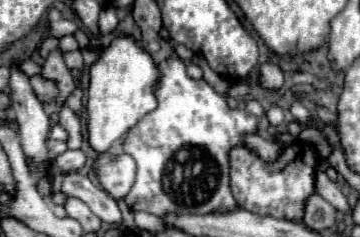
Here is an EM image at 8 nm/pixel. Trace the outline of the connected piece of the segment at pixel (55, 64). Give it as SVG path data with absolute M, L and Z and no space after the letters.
M52 51L48 55L40 74L46 79L55 80L57 86L60 87L60 93L65 93L65 95L71 94L76 88L75 81L63 60L62 51Z

